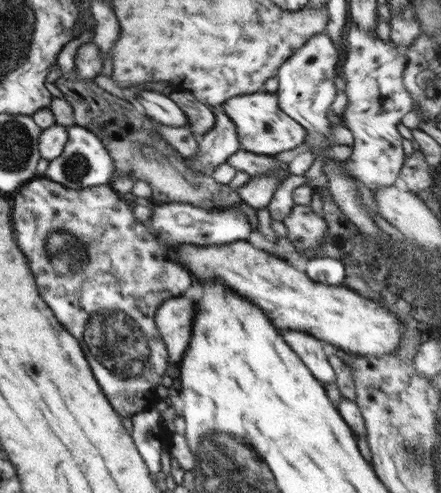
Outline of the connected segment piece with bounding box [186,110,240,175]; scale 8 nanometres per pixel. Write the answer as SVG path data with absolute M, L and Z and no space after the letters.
M216 112L216 126L212 126L202 136L198 144L198 156L188 158L188 165L202 174L210 175L219 164L226 162L232 153L240 150L236 126L224 112Z

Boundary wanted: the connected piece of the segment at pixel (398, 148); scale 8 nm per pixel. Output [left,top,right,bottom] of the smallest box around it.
[338,18,415,190]

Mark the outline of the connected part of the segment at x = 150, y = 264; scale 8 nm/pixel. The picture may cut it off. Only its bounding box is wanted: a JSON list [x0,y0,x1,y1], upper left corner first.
[12,176,192,418]

